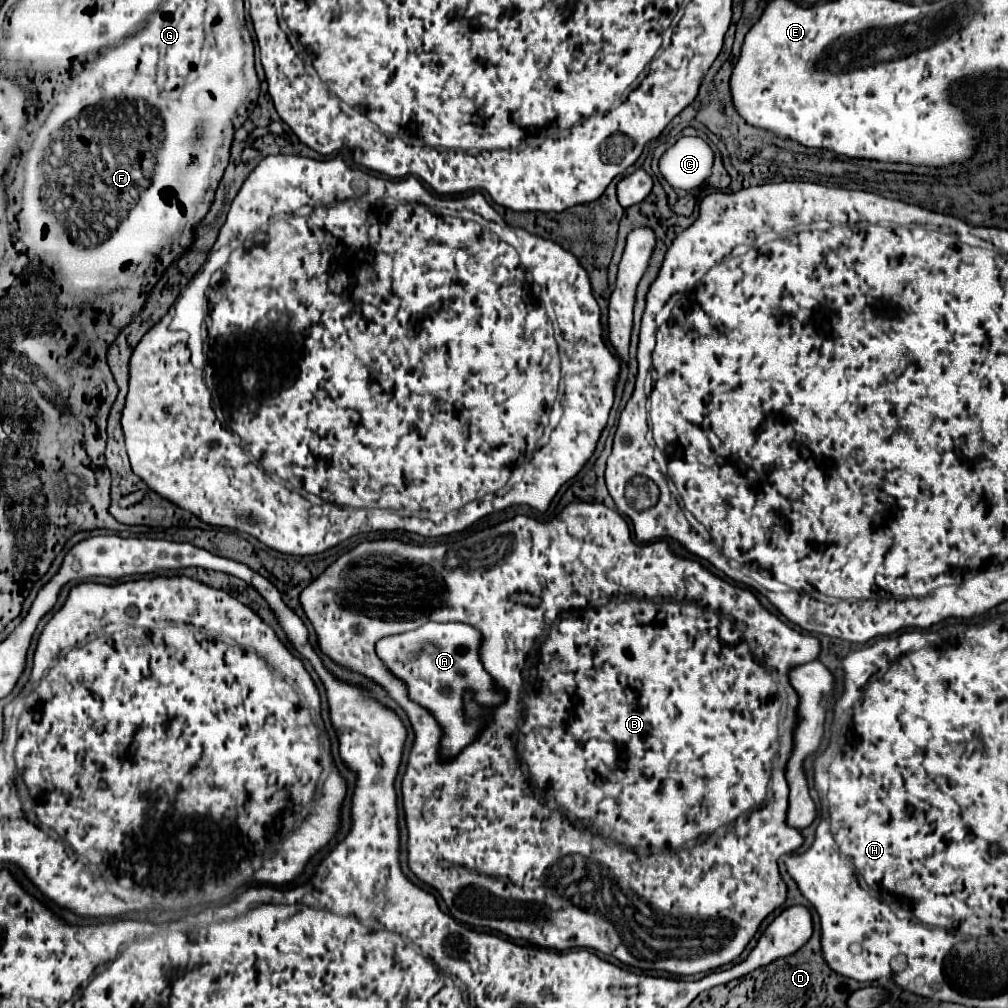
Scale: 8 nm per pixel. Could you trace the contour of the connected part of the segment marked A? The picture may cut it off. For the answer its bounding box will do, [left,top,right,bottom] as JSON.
[375,623,505,759]

